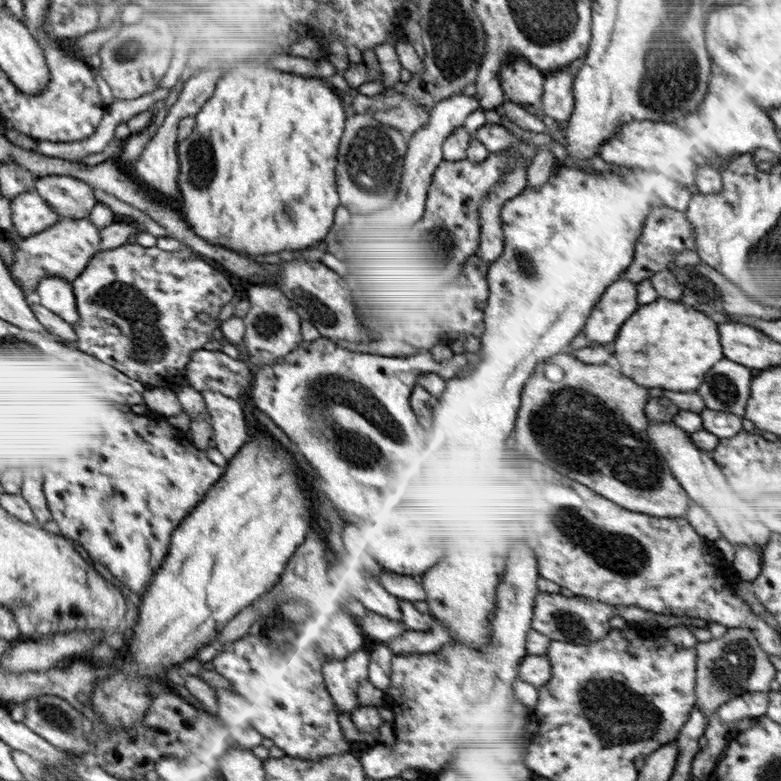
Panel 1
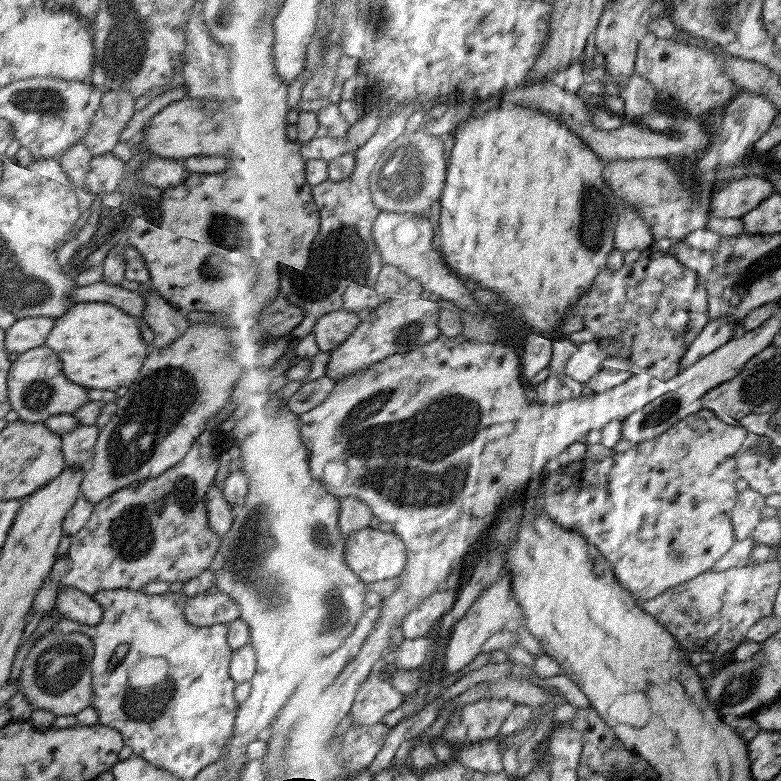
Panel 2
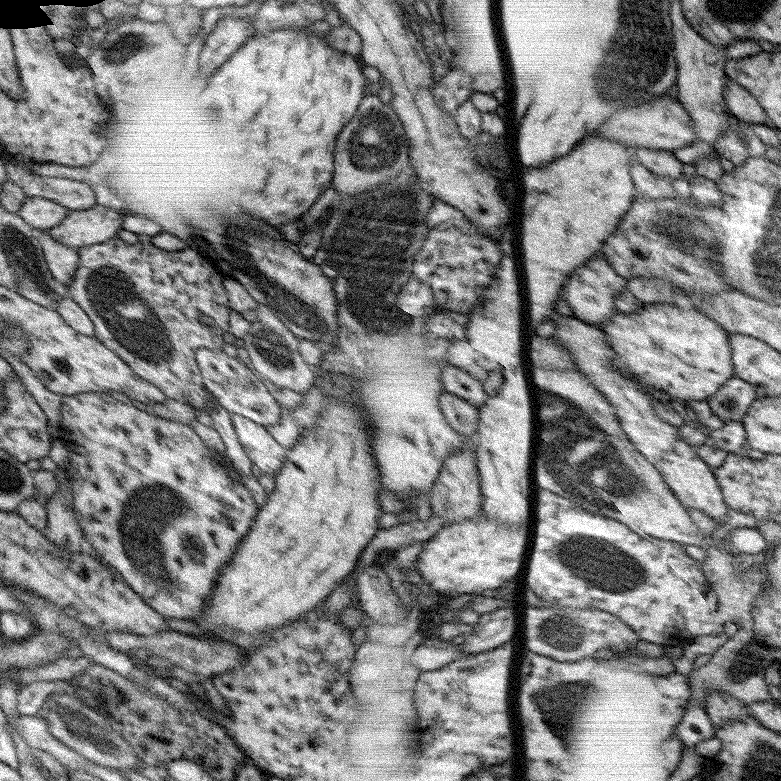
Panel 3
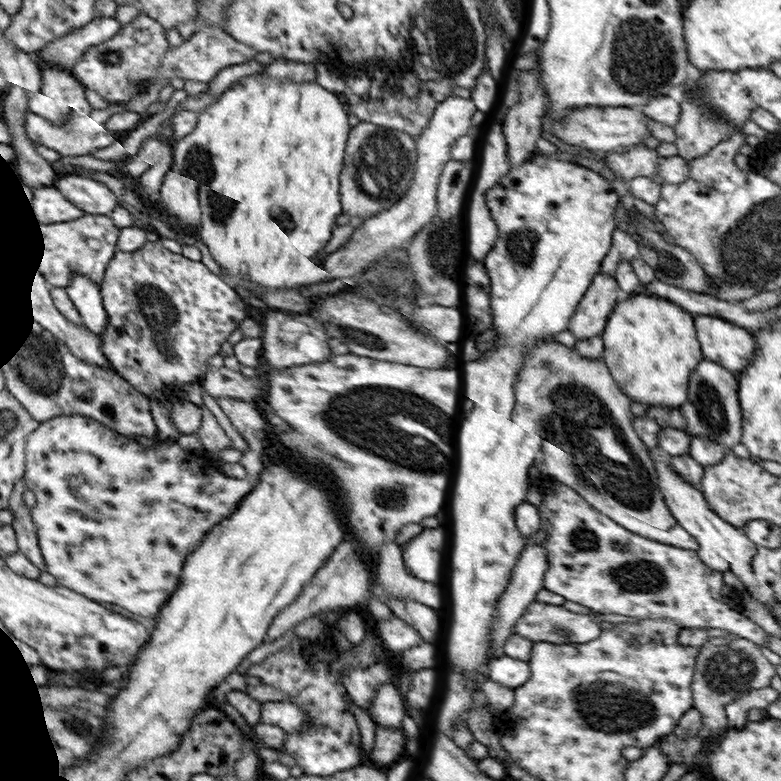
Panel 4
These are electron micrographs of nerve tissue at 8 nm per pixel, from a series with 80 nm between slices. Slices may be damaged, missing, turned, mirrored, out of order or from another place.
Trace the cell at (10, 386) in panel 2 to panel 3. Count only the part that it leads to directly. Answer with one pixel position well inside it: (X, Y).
(734, 401)

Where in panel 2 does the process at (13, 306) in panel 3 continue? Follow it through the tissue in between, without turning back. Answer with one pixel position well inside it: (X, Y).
(771, 373)

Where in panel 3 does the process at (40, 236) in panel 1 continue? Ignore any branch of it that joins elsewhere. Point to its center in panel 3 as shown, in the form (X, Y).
(86, 227)

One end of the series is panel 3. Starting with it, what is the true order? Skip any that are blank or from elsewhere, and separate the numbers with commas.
3, 1, 4, 2

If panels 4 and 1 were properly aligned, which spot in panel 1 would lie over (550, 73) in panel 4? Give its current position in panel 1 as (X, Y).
(591, 83)

